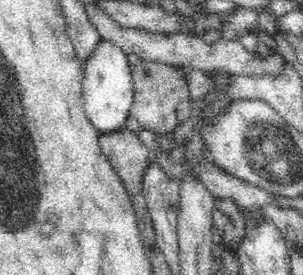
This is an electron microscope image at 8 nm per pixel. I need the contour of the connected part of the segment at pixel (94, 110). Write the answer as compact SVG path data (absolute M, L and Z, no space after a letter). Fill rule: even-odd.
M103 39L83 63L82 103L85 114L100 134L125 126L134 101L135 87L129 58L121 46L111 39Z

